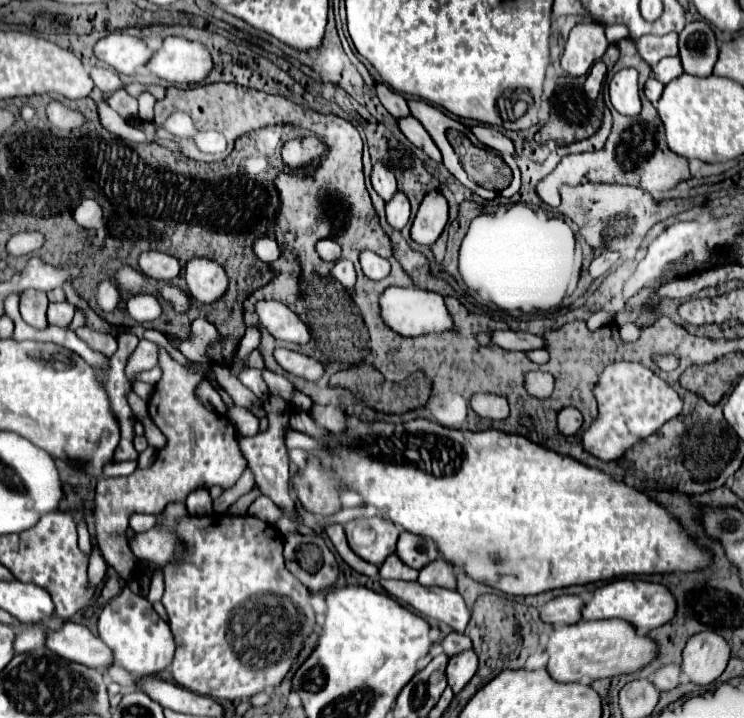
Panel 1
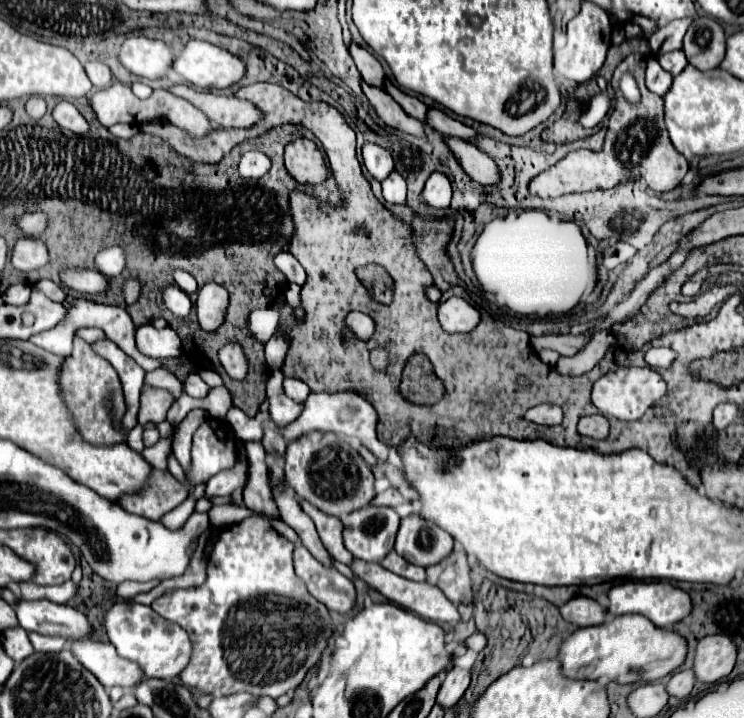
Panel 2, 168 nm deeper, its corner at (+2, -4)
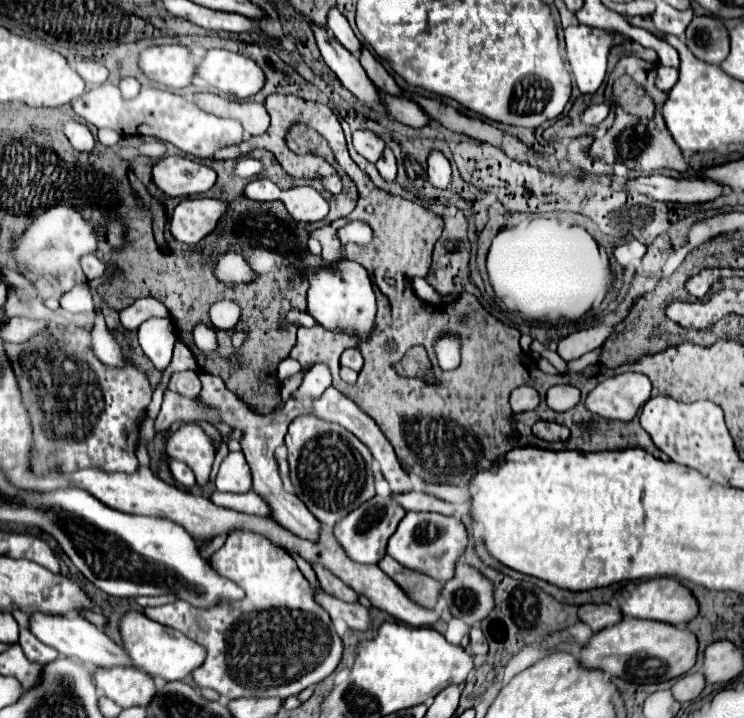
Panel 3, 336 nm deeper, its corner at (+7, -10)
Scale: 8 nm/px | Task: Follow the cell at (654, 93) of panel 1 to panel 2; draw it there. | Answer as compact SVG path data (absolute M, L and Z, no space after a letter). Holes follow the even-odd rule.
M656 58L648 60L648 68L646 68L646 86L650 92L664 96L668 92L668 88L672 86L672 74L662 70L662 66L658 64Z

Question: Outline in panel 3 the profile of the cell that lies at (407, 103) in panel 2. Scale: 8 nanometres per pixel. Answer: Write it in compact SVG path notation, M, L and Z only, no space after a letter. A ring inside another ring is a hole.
M363 48L359 62L361 62L361 66L365 68L367 76L373 80L373 84L375 84L377 88L381 88L381 92L389 92L391 96L401 96L401 94L403 94L403 92L399 90L399 86L395 84L393 76L381 66L381 62L377 62L377 60L373 58L373 54L371 54L367 48Z

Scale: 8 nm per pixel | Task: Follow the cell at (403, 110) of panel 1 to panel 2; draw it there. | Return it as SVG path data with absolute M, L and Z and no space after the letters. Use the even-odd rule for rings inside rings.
M354 40L350 42L350 54L360 70L360 76L370 82L372 86L384 86L384 70L382 64L376 60L374 54L370 54L366 48L362 48L360 44L356 44Z

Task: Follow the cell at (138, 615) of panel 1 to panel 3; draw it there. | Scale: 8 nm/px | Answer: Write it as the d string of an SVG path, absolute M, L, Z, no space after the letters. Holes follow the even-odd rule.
M127 612L119 618L119 632L121 632L121 646L131 658L131 664L143 672L147 672L151 678L159 678L165 682L171 680L183 680L189 676L197 666L205 660L205 648L197 642L189 640L185 634L167 628L155 620L149 620L141 612Z

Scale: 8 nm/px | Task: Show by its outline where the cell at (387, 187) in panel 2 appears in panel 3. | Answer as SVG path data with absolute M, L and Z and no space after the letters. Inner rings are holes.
M385 148L383 158L375 166L377 166L377 170L379 170L379 174L383 176L385 182L395 182L395 178L397 178L397 164L395 164L395 156L393 156L393 152L389 148Z

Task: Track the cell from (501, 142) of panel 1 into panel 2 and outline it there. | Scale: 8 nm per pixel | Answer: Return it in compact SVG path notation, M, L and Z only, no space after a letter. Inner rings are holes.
M428 108L428 114L426 114L426 124L432 128L432 130L438 130L442 134L448 134L448 136L458 136L458 138L474 138L478 132L466 124L462 124L460 120L444 114L442 110L438 108Z

